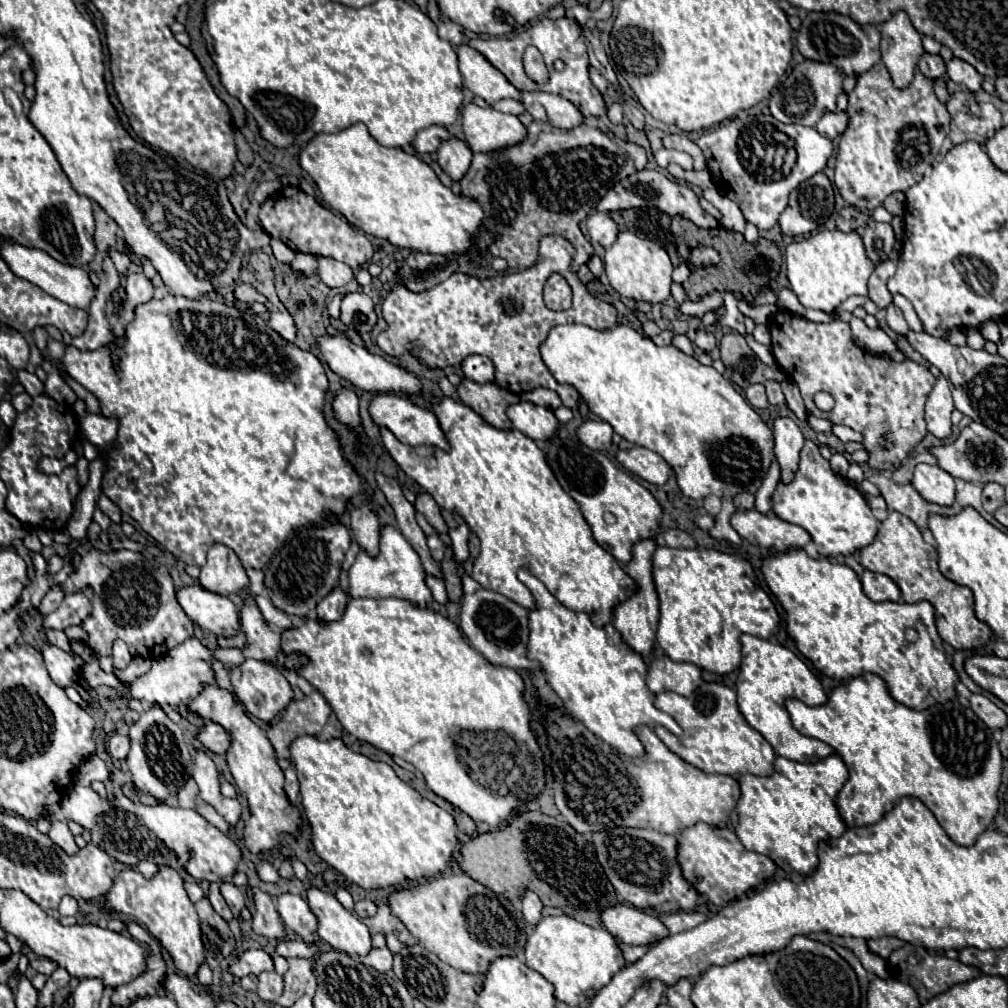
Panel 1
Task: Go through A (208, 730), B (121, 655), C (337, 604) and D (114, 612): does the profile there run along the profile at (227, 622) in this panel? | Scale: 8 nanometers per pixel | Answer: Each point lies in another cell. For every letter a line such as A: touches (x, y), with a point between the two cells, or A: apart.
A: apart
B: apart
C: apart
D: touches (182, 608)

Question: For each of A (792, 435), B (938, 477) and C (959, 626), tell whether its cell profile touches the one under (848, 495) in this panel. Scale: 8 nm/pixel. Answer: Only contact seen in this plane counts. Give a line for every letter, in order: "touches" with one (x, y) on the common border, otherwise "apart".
A: touches (798, 465)
B: apart
C: touches (873, 539)

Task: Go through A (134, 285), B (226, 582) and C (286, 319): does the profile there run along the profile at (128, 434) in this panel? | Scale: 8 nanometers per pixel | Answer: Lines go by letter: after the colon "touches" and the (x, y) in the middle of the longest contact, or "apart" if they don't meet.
A: touches (127, 325)
B: touches (229, 548)
C: touches (278, 332)

